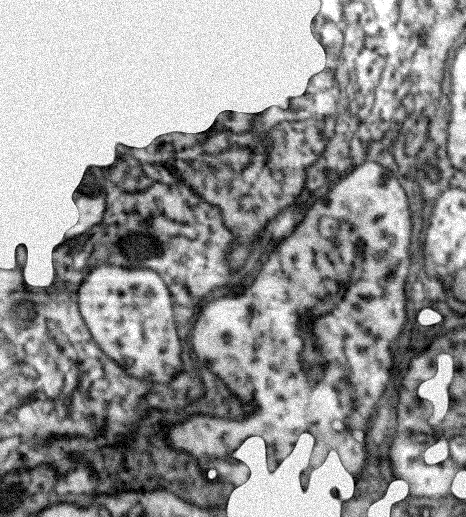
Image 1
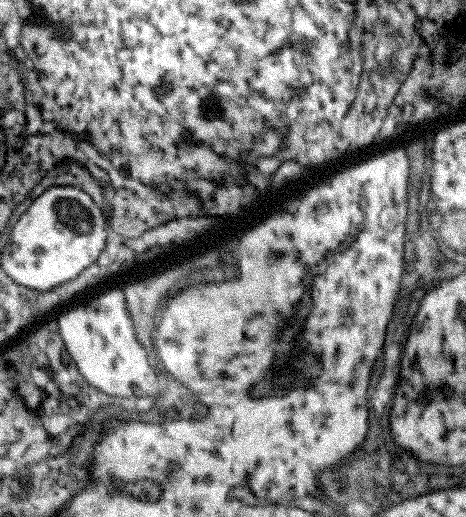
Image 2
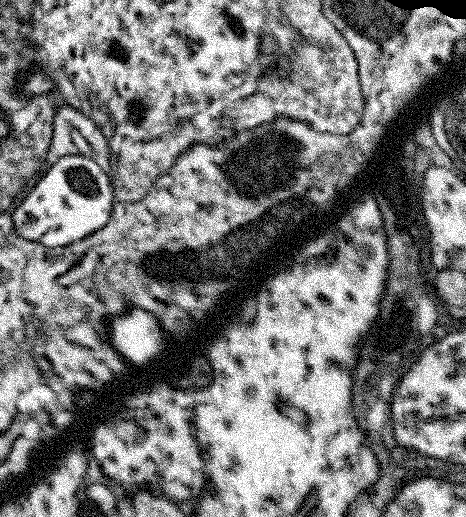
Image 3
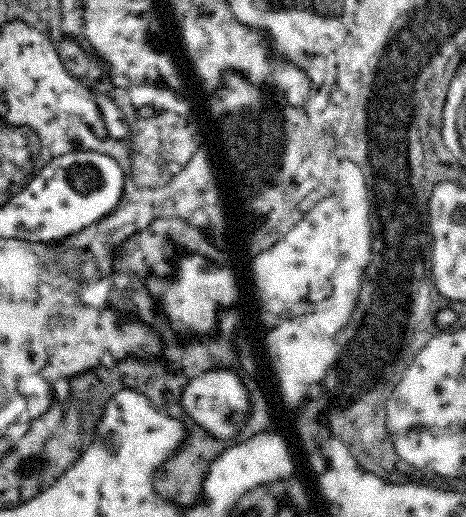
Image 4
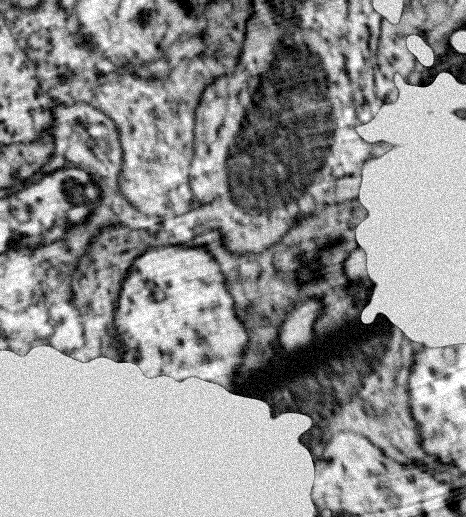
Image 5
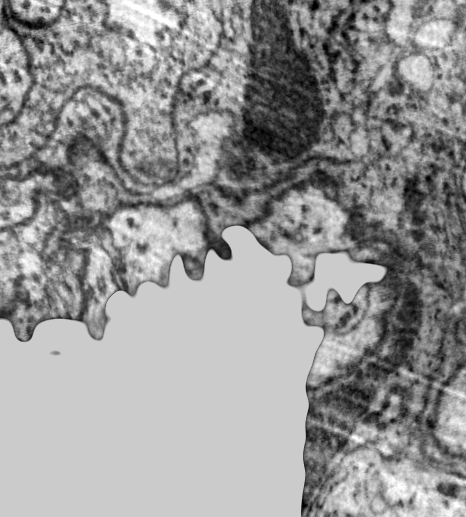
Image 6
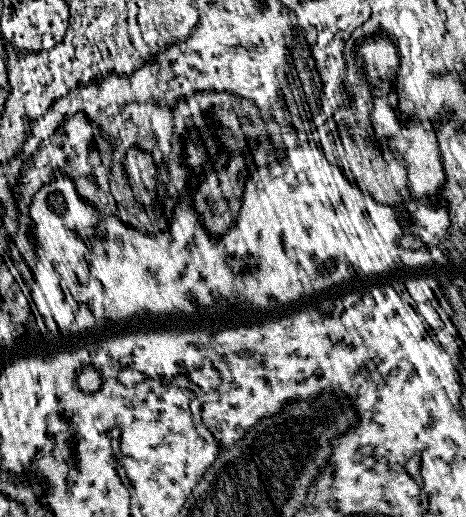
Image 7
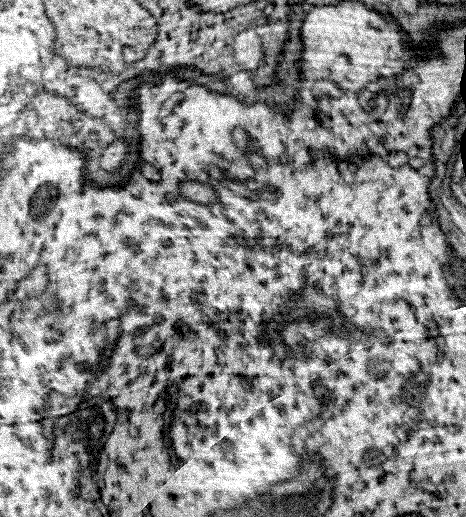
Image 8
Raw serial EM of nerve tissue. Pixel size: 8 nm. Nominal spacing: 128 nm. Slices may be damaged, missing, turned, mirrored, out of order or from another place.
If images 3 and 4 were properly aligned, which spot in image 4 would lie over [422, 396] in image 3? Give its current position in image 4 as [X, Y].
[410, 403]

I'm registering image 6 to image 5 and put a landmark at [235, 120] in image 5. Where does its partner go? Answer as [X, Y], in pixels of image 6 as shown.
[225, 118]

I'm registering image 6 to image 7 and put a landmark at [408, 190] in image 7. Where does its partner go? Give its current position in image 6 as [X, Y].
[409, 158]

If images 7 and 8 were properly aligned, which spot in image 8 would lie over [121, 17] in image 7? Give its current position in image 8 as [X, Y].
[104, 36]

